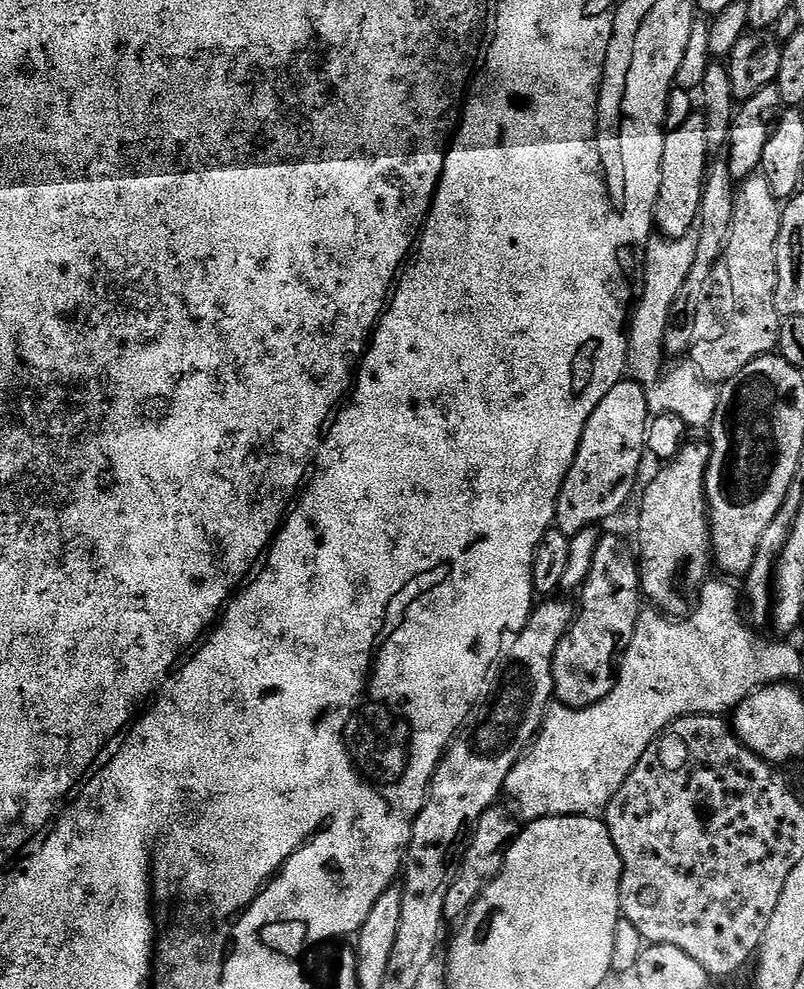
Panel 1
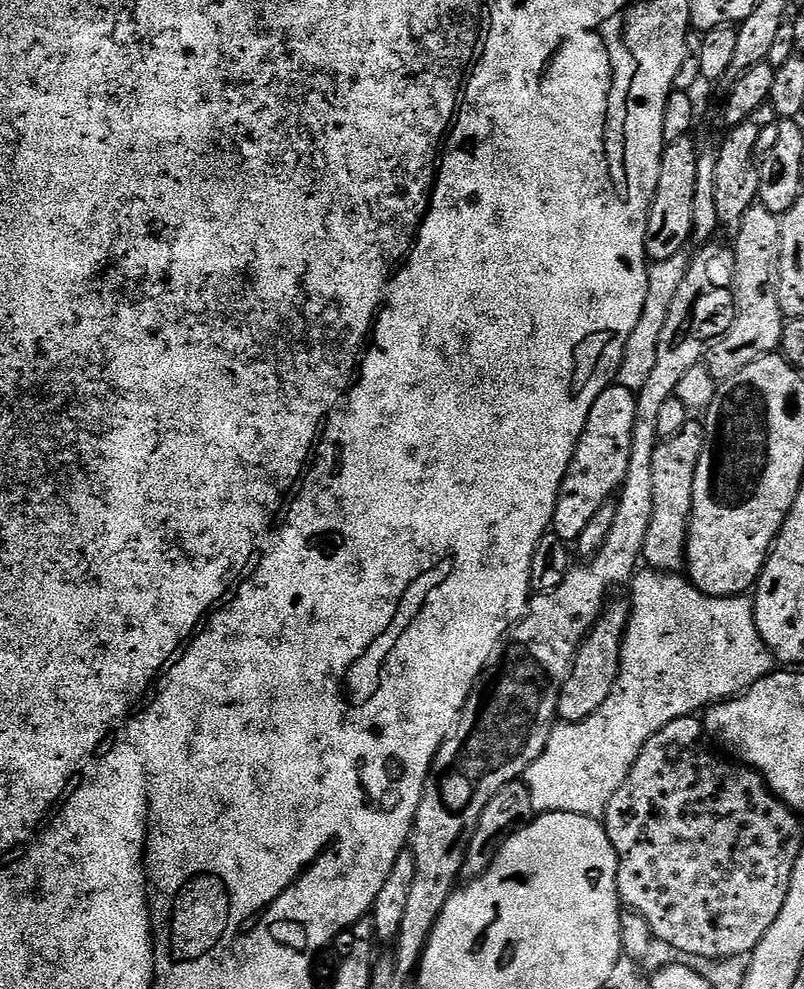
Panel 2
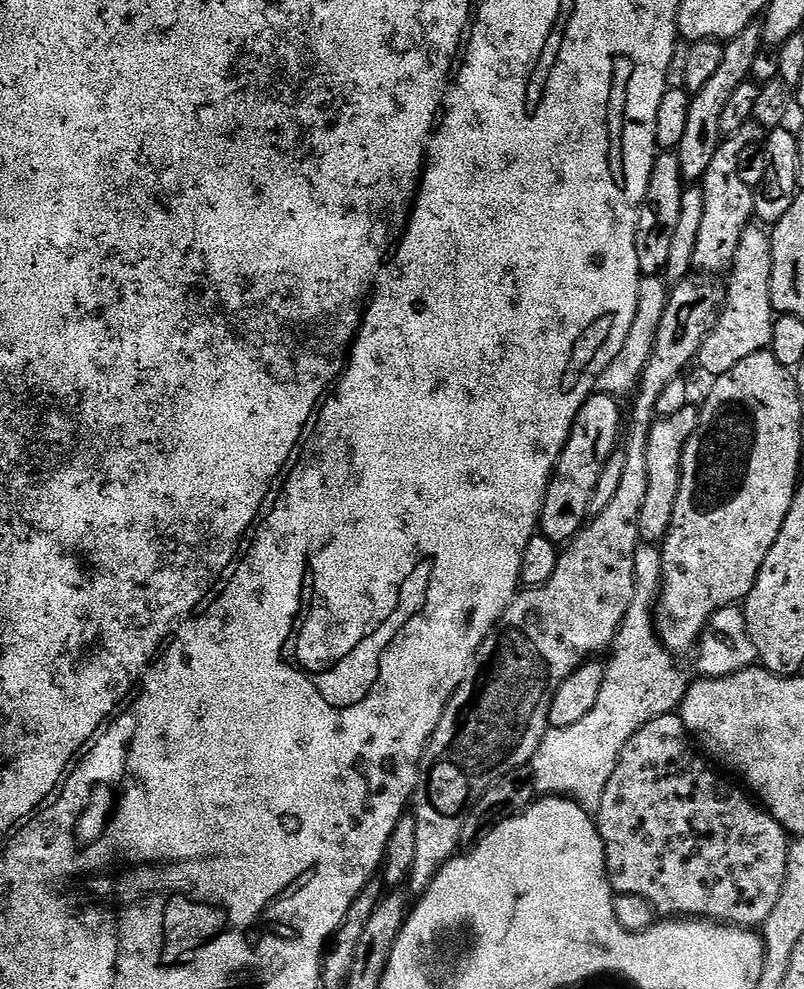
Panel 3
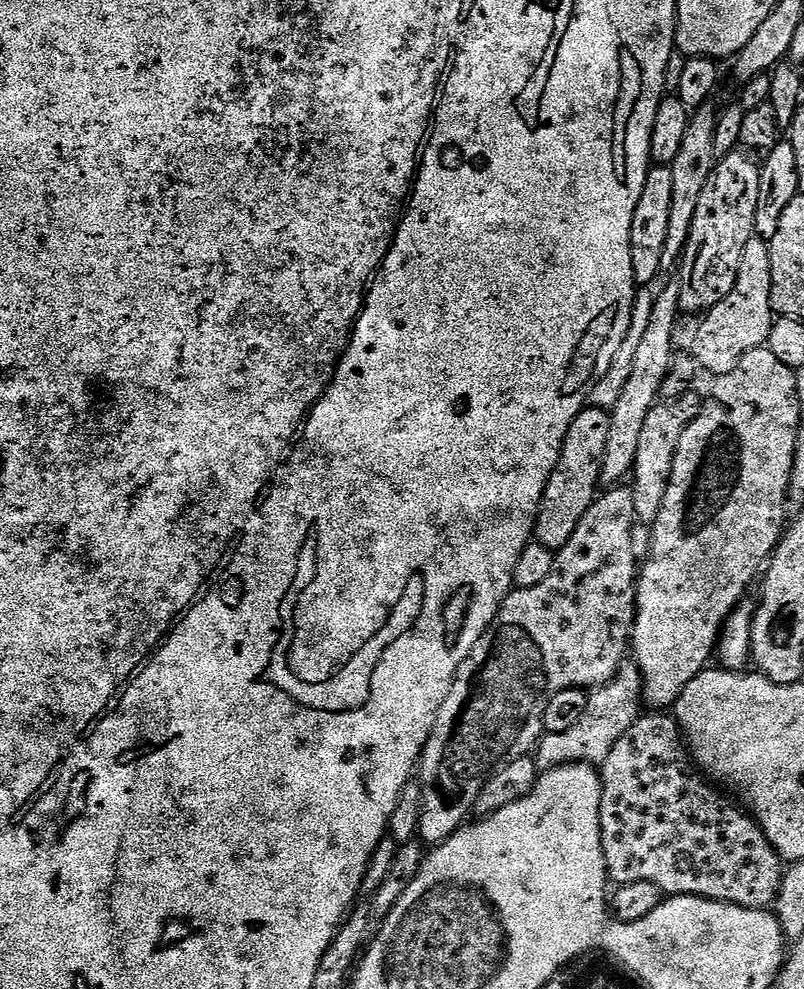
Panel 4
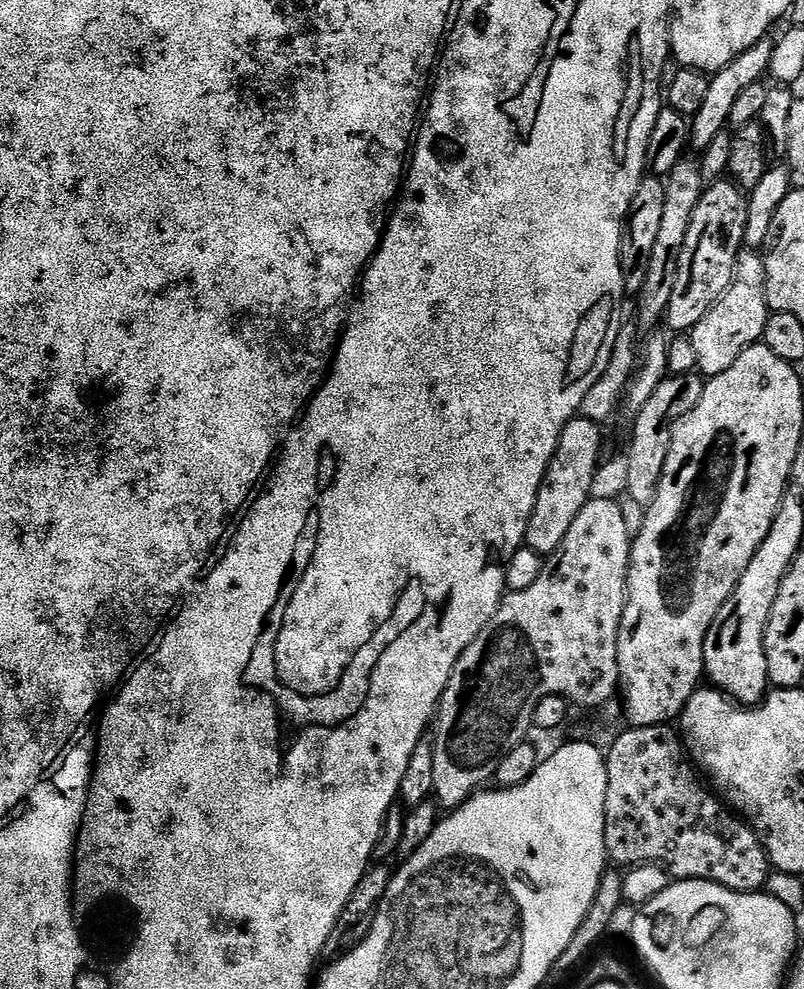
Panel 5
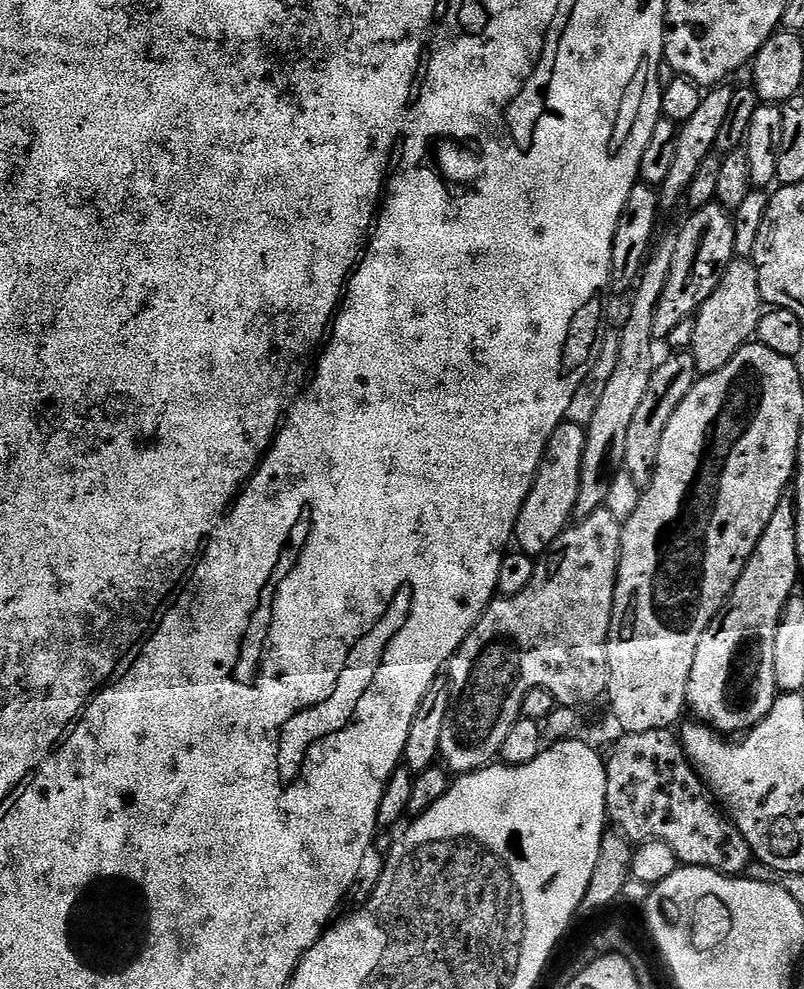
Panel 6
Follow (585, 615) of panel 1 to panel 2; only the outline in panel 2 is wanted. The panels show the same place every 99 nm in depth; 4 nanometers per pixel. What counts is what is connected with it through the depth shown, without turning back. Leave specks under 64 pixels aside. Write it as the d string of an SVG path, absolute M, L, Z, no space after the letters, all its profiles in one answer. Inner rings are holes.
M616 604L611 608L612 605L597 620L591 632L585 636L560 691L560 697L556 703L556 714L565 724L577 724L590 718L590 714L594 714L594 710L598 710L598 706L602 706L602 702L606 702L606 698L610 696L612 684L616 680L613 654L619 653L620 650L624 627L628 625L629 605ZM608 652L612 652L612 656Z

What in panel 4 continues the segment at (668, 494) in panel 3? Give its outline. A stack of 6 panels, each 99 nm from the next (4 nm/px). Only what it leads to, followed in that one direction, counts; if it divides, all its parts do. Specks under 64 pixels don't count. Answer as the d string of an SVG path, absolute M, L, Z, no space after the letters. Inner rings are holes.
M690 390L678 398L659 399L656 405L646 414L642 434L638 441L638 456L630 473L630 487L634 494L634 514L641 524L652 525L662 510L662 498L666 498L666 486L670 482L670 470L674 470L674 454L678 442L700 413L702 396L696 390Z

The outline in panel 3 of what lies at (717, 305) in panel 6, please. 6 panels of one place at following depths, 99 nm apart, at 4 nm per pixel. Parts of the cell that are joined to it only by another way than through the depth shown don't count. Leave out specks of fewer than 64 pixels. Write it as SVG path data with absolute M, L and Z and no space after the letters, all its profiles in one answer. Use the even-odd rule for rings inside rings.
M749 226L742 234L742 242L738 242L738 254L734 254L734 262L727 277L729 280L726 280L726 295L724 307L720 309L720 318L700 347L698 364L709 372L709 377L715 378L734 370L742 358L750 358L750 354L763 352L771 345L774 319L771 277L771 235L763 227Z

